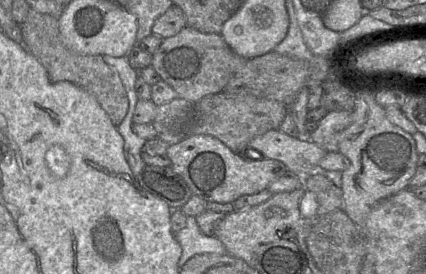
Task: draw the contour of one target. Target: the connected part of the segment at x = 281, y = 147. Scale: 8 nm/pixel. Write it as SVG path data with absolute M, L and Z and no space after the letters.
M278 129L269 130L253 138L247 145L250 151L259 152L264 158L282 162L290 172L302 177L302 188L305 181L315 171L327 151L309 139L299 139L285 134Z

